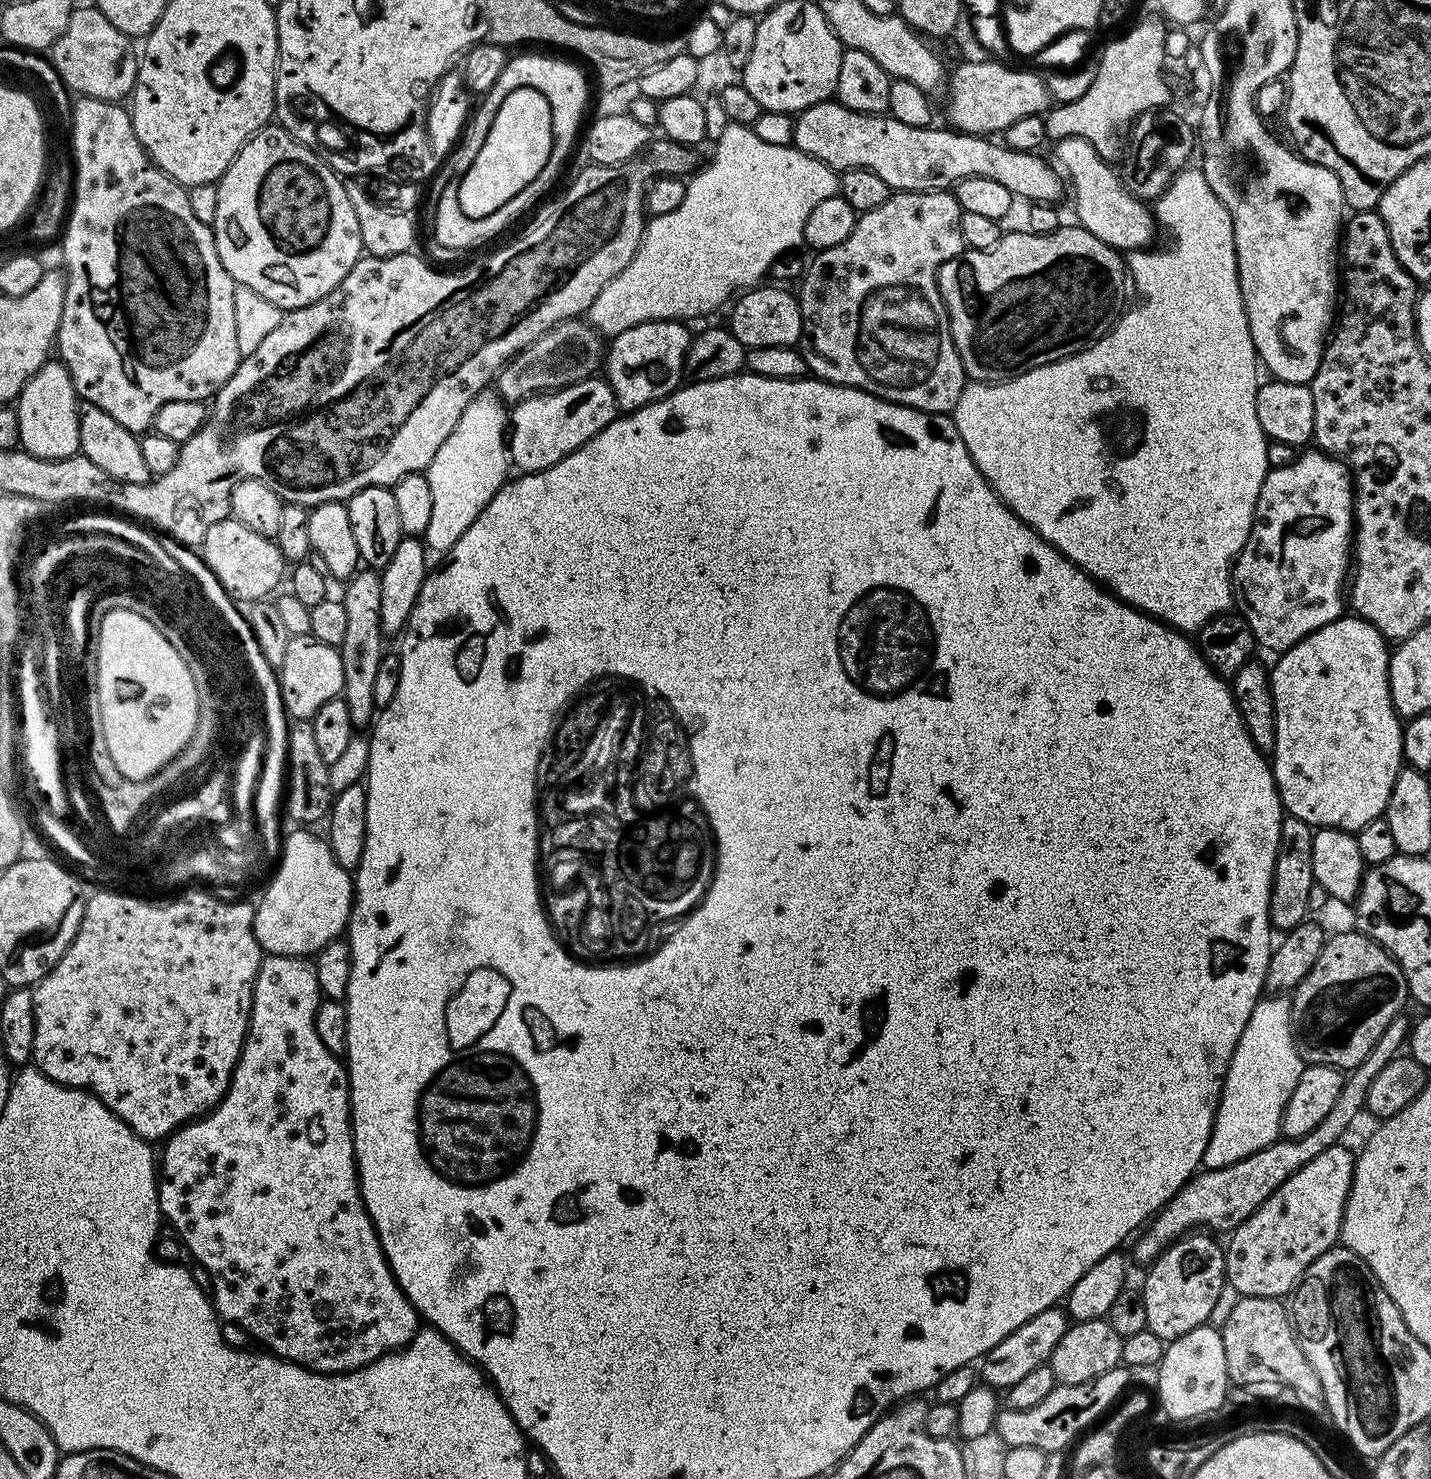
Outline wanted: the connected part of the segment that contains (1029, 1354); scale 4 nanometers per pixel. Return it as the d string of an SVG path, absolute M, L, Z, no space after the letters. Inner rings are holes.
M1053 1306L1034 1314L1022 1326L1018 1326L1002 1342L998 1342L990 1351L984 1353L978 1364L978 1376L981 1381L993 1390L1013 1388L1026 1374L1040 1372L1051 1361L1054 1346L1062 1342L1062 1334L1066 1334L1070 1317L1063 1307Z

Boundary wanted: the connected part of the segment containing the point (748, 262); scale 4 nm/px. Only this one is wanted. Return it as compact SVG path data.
M728 122L725 125L712 161L704 169L701 167L691 177L693 180L687 181L682 204L669 213L653 215L645 223L644 236L634 258L612 281L602 286L602 294L598 294L588 308L587 323L601 337L617 336L622 330L630 330L651 320L684 322L689 319L687 316L704 316L724 303L727 305L741 290L759 285L763 281L760 279L770 272L778 258L788 254L783 252L801 247L810 210L814 210L818 202L841 191L833 169L798 151L795 146L771 144L752 132L756 130L747 124Z

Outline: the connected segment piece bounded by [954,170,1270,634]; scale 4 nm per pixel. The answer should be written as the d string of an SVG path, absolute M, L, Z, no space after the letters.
M1199 170L1181 171L1168 186L1167 192L1162 193L1154 204L1154 216L1161 225L1164 224L1168 228L1172 228L1172 245L1164 248L1161 252L1152 252L1153 250L1136 250L1127 257L1128 274L1131 283L1140 291L1140 296L1144 301L1137 308L1129 307L1124 315L1112 325L1112 329L1103 336L1096 344L1091 344L1088 348L1083 348L1080 352L1075 352L1073 356L1068 356L1064 360L1059 360L1053 364L1047 364L1041 368L1032 368L1028 372L1022 372L1013 375L1011 378L1005 379L1003 382L968 382L965 383L962 390L962 398L958 398L958 406L954 413L954 419L958 426L958 434L962 434L962 442L966 442L966 450L970 450L973 462L978 466L978 470L986 478L995 492L1000 496L1000 501L1008 505L1012 513L1022 522L1026 522L1033 530L1042 537L1047 544L1053 544L1062 555L1070 562L1074 562L1086 575L1091 576L1093 580L1099 582L1105 589L1111 590L1115 595L1119 596L1124 603L1130 607L1136 608L1139 612L1145 612L1148 616L1153 616L1155 620L1161 620L1170 628L1185 634L1199 633L1200 627L1206 621L1214 616L1221 615L1233 607L1234 589L1232 587L1232 565L1236 559L1236 555L1242 550L1242 546L1246 542L1246 538L1252 529L1252 515L1256 509L1256 499L1260 493L1260 487L1264 481L1265 474L1270 470L1268 462L1268 446L1269 441L1264 435L1262 426L1258 422L1258 414L1256 413L1256 389L1258 387L1258 379L1256 380L1256 368L1258 369L1258 357L1256 347L1250 338L1250 330L1248 329L1248 319L1244 313L1244 299L1240 293L1240 275L1236 269L1236 247L1234 246L1234 226L1230 214L1226 210L1226 206L1215 194L1210 190L1210 186L1206 182L1204 173Z

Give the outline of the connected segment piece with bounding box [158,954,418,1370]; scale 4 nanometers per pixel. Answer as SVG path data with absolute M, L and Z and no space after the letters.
M271 954L261 959L256 970L256 982L252 986L252 1015L246 1020L244 1047L228 1081L228 1090L211 1112L191 1122L181 1123L163 1141L164 1157L161 1155L158 1160L158 1191L163 1219L172 1223L173 1230L180 1235L189 1254L208 1271L212 1279L210 1296L217 1317L229 1324L237 1324L253 1341L261 1340L268 1347L265 1349L281 1360L303 1364L305 1368L313 1370L336 1370L344 1366L339 1364L350 1360L349 1353L335 1352L332 1344L324 1344L324 1340L336 1332L336 1324L332 1324L332 1320L348 1320L352 1300L356 1300L356 1328L360 1328L360 1320L368 1324L368 1344L364 1344L364 1352L357 1352L354 1356L355 1363L360 1366L374 1362L385 1352L403 1349L405 1344L410 1343L418 1331L418 1313L396 1283L388 1266L388 1257L380 1245L380 1234L372 1225L360 1193L360 1176L356 1172L356 1151L352 1137L352 1104L348 1101L348 1073L341 1057L326 1050L326 1046L322 1046L322 1038L318 1038L318 1030L314 1030L314 1018L321 999L315 967L307 959Z

